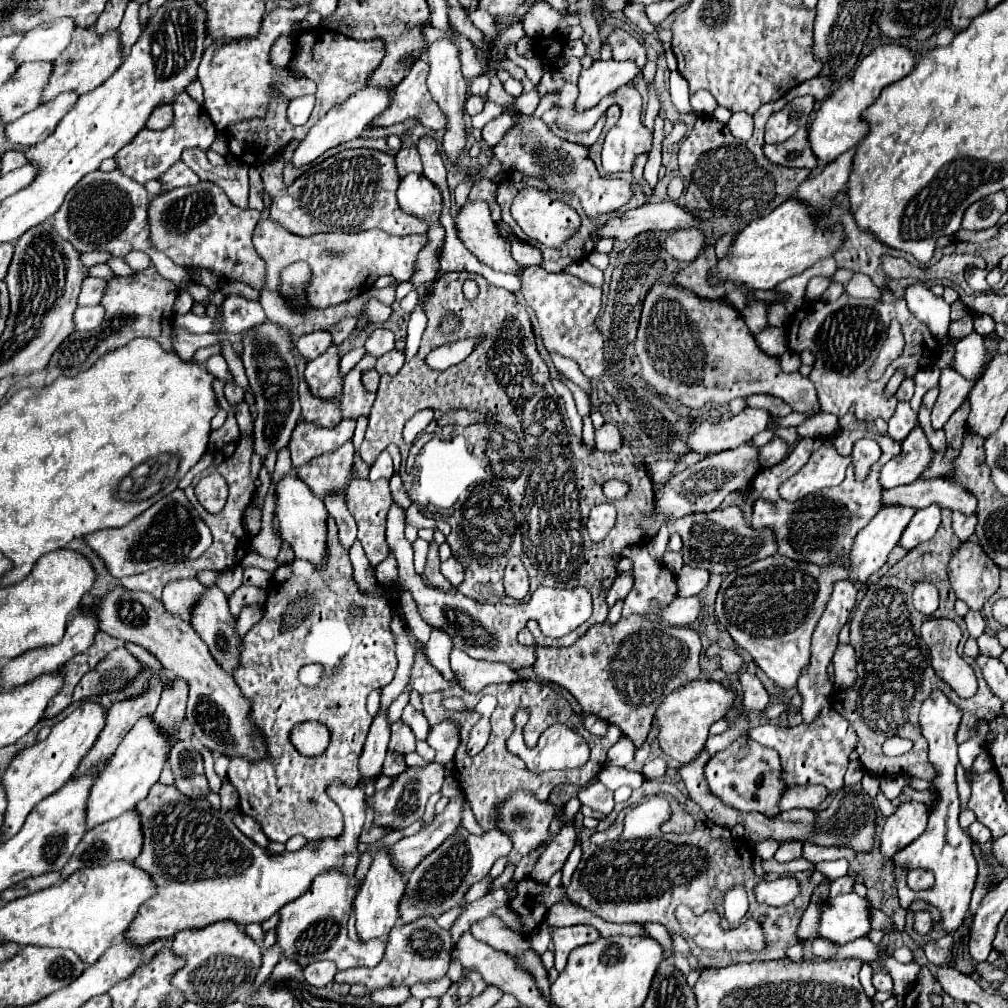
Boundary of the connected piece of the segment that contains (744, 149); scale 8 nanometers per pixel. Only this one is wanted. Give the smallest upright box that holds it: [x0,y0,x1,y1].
[678,117,812,223]

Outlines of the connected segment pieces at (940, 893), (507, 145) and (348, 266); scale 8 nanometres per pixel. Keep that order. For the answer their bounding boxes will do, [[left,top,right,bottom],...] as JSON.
[[894,691,978,935],[492,117,632,217],[252,219,428,309]]

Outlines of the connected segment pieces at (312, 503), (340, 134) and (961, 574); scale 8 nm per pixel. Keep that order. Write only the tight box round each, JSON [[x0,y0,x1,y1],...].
[[276,475,328,565],[290,87,392,167],[948,541,1000,611]]

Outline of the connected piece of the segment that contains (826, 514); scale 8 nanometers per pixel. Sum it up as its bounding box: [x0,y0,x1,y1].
[752,431,900,565]

